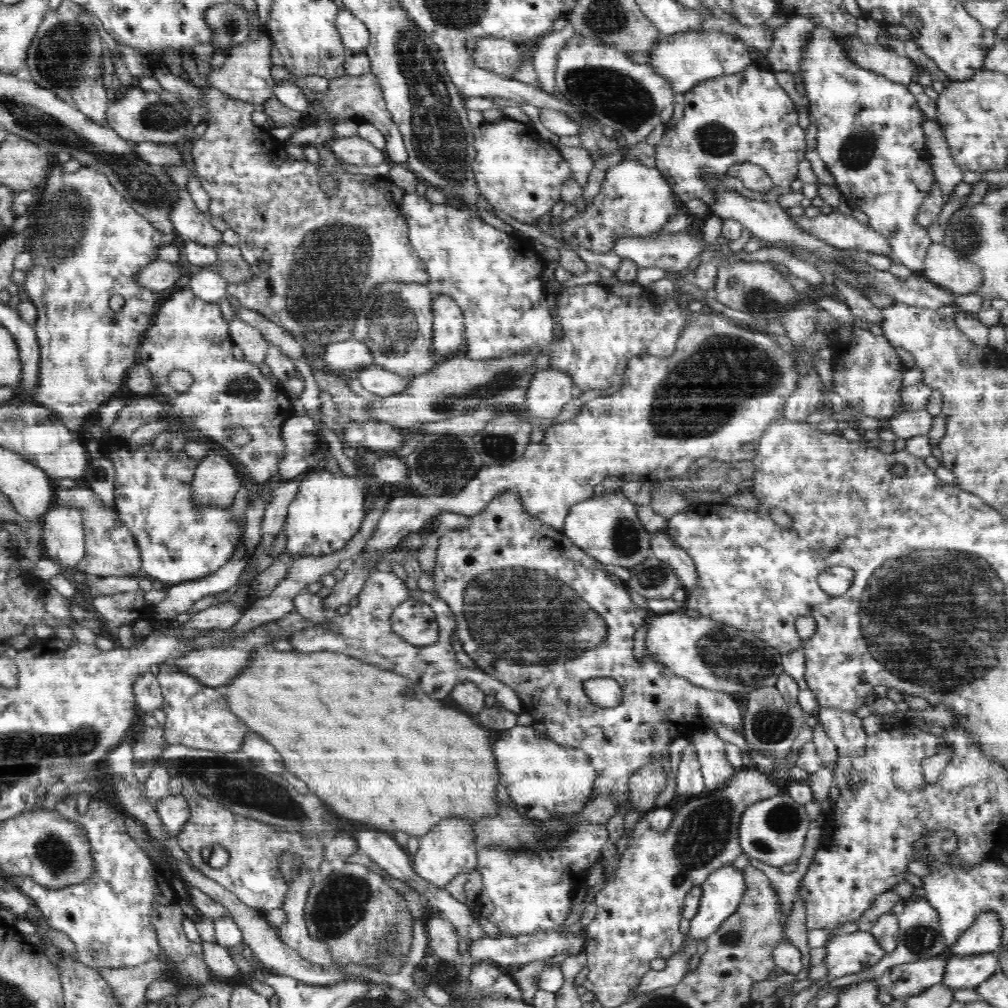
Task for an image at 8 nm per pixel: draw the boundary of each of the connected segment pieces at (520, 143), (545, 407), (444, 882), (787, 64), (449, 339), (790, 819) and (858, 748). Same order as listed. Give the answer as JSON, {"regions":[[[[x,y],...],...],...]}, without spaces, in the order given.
{"regions":[[[[505,118],[500,122],[484,123],[478,129],[474,129],[474,132],[476,135],[476,140],[474,140],[476,157],[473,163],[473,172],[479,192],[494,208],[502,210],[520,222],[536,226],[536,220],[547,212],[551,212],[552,206],[561,200],[564,182],[573,178],[573,171],[568,160],[562,157],[553,144],[541,138],[530,123],[520,123]]],[[[553,368],[538,371],[526,392],[524,411],[538,418],[556,418],[566,402],[573,399],[573,378]]],[[[450,816],[450,818],[444,818],[442,822],[438,822],[438,826],[434,826],[434,830],[420,837],[419,849],[412,857],[414,873],[422,880],[442,890],[442,888],[446,889],[450,880],[457,875],[463,873],[470,875],[472,871],[477,870],[479,864],[477,844],[474,840],[472,827],[475,822],[476,820]]],[[[802,16],[785,18],[773,32],[772,46],[768,54],[762,58],[763,66],[778,76],[785,72],[797,72],[805,53],[803,50],[809,44],[810,35],[816,27],[816,22]]],[[[434,295],[432,349],[444,359],[449,353],[463,351],[465,318],[456,301],[446,295]]],[[[784,789],[772,798],[756,801],[745,809],[740,819],[739,843],[742,852],[749,858],[756,858],[767,865],[782,868],[791,862],[796,863],[800,858],[809,826],[805,806],[794,802]]],[[[821,708],[816,712],[819,723],[823,725],[828,737],[836,745],[840,757],[862,756],[865,751],[868,734],[864,731],[862,719],[856,717],[855,711],[846,712],[841,708]]]]}

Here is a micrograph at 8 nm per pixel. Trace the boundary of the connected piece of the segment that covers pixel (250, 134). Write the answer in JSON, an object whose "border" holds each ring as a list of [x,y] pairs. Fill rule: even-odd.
{"border":[[[162,63],[156,66],[154,77],[162,88],[175,94],[188,109],[197,109],[202,115],[208,109],[208,128],[202,138],[194,142],[192,158],[196,177],[210,199],[209,214],[222,218],[238,234],[238,249],[244,261],[253,267],[252,270],[262,260],[271,265],[259,281],[228,284],[227,294],[237,298],[242,307],[258,311],[270,322],[289,330],[296,339],[305,338],[311,345],[327,347],[352,338],[350,332],[354,330],[356,316],[378,284],[417,282],[430,285],[430,275],[410,243],[409,228],[401,213],[407,193],[396,187],[388,177],[345,172],[341,168],[344,161],[330,146],[319,148],[321,162],[318,164],[298,161],[286,153],[284,143],[276,142],[268,130],[253,124],[252,113],[256,106],[252,103],[228,97],[214,87],[196,87],[185,76],[170,73]],[[322,167],[339,180],[337,196],[326,197],[320,189],[318,170]]]}

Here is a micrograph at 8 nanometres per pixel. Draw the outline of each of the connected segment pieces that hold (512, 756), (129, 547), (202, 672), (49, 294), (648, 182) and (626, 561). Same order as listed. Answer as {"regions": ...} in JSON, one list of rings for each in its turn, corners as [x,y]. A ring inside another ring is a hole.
{"regions":[[[[514,726],[506,730],[493,744],[493,753],[497,762],[501,782],[515,804],[518,814],[535,823],[548,819],[561,819],[570,815],[579,815],[585,810],[591,795],[597,772],[587,754],[574,746],[560,746],[548,739],[546,734],[539,734],[531,726]]],[[[80,487],[61,489],[55,491],[55,498],[60,506],[75,508],[82,517],[82,524],[85,530],[85,557],[78,562],[77,571],[95,577],[115,576],[143,576],[141,572],[142,559],[140,549],[134,541],[134,535],[118,516],[118,511],[112,511],[100,496],[91,487]]],[[[205,647],[180,658],[174,666],[215,689],[230,684],[250,663],[252,652],[234,647]]],[[[51,156],[50,174],[47,178],[46,184],[40,189],[40,194],[36,198],[32,207],[32,223],[30,226],[33,228],[30,236],[30,244],[28,246],[28,252],[33,255],[34,268],[28,272],[28,276],[25,278],[25,286],[22,290],[24,298],[32,301],[36,305],[38,311],[38,320],[33,324],[36,338],[40,345],[40,364],[39,364],[39,377],[37,385],[34,388],[34,392],[31,392],[32,403],[41,404],[52,409],[60,422],[75,433],[75,436],[82,439],[80,430],[84,428],[84,424],[88,424],[88,416],[92,416],[95,411],[100,410],[104,404],[108,403],[115,392],[118,392],[120,388],[121,380],[124,380],[124,376],[127,376],[128,371],[138,363],[137,350],[142,341],[142,335],[145,330],[152,324],[154,314],[156,314],[156,301],[158,300],[160,293],[146,290],[133,281],[133,278],[137,275],[137,272],[148,264],[154,261],[158,261],[158,251],[163,246],[168,246],[174,242],[177,234],[173,231],[170,233],[160,232],[156,230],[144,218],[138,211],[126,202],[126,198],[119,194],[109,179],[101,173],[98,173],[91,167],[82,166],[78,172],[74,174],[68,174],[61,171],[60,163],[55,160],[55,157]],[[112,296],[122,296],[124,298],[124,305],[118,312],[114,312],[110,307],[110,298]]],[[[624,159],[611,166],[605,177],[600,194],[593,198],[583,213],[577,212],[564,222],[561,218],[558,227],[562,231],[563,242],[596,254],[606,254],[613,250],[617,238],[659,235],[664,224],[680,210],[677,196],[656,167],[648,168],[637,161]]],[[[621,490],[612,493],[604,491],[602,496],[593,495],[584,502],[574,504],[564,520],[563,531],[578,548],[602,564],[631,569],[651,556],[652,534],[638,519],[636,505]]]]}

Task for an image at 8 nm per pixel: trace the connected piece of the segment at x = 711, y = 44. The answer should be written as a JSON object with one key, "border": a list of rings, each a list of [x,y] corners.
{"border":[[[692,30],[687,33],[664,35],[656,48],[648,53],[654,73],[668,79],[674,94],[692,90],[702,80],[712,80],[718,76],[730,76],[746,70],[754,58],[761,58],[761,52],[749,46],[738,36],[731,34],[708,34],[708,31]]]}

